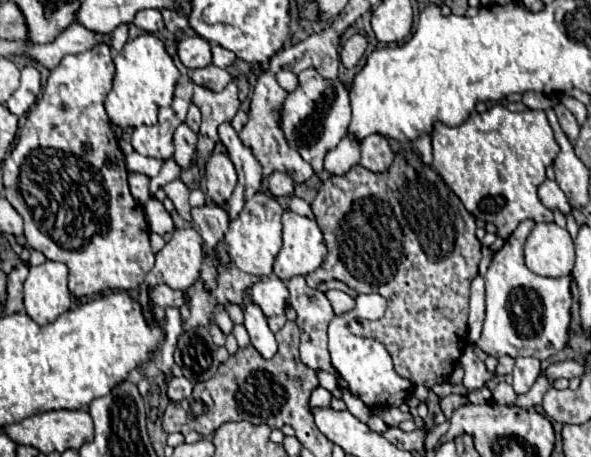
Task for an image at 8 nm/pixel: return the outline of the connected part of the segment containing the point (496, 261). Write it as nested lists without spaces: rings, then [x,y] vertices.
[[[525,220],[505,240],[503,248],[495,252],[489,272],[485,274],[487,314],[481,338],[475,342],[489,356],[535,356],[547,360],[563,350],[569,342],[571,324],[571,278],[543,278],[533,274],[523,262],[523,244],[533,228],[533,220]]]

